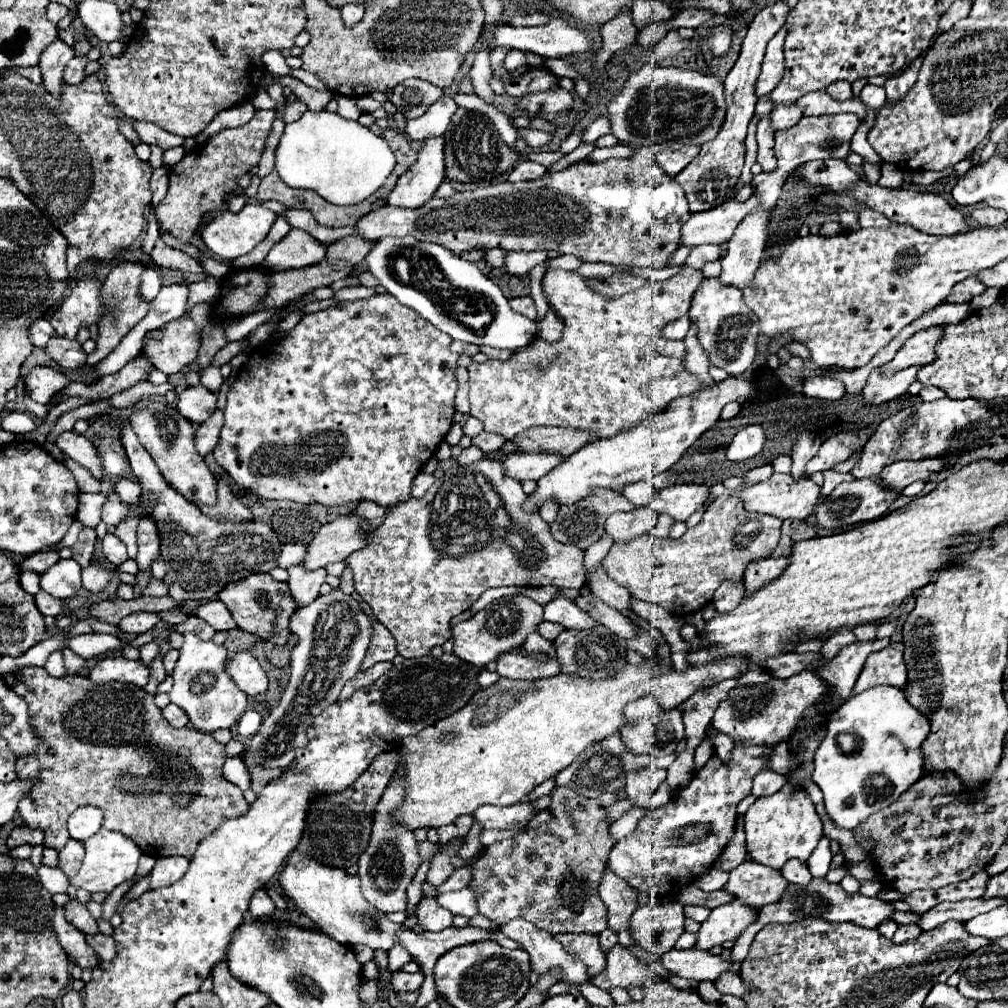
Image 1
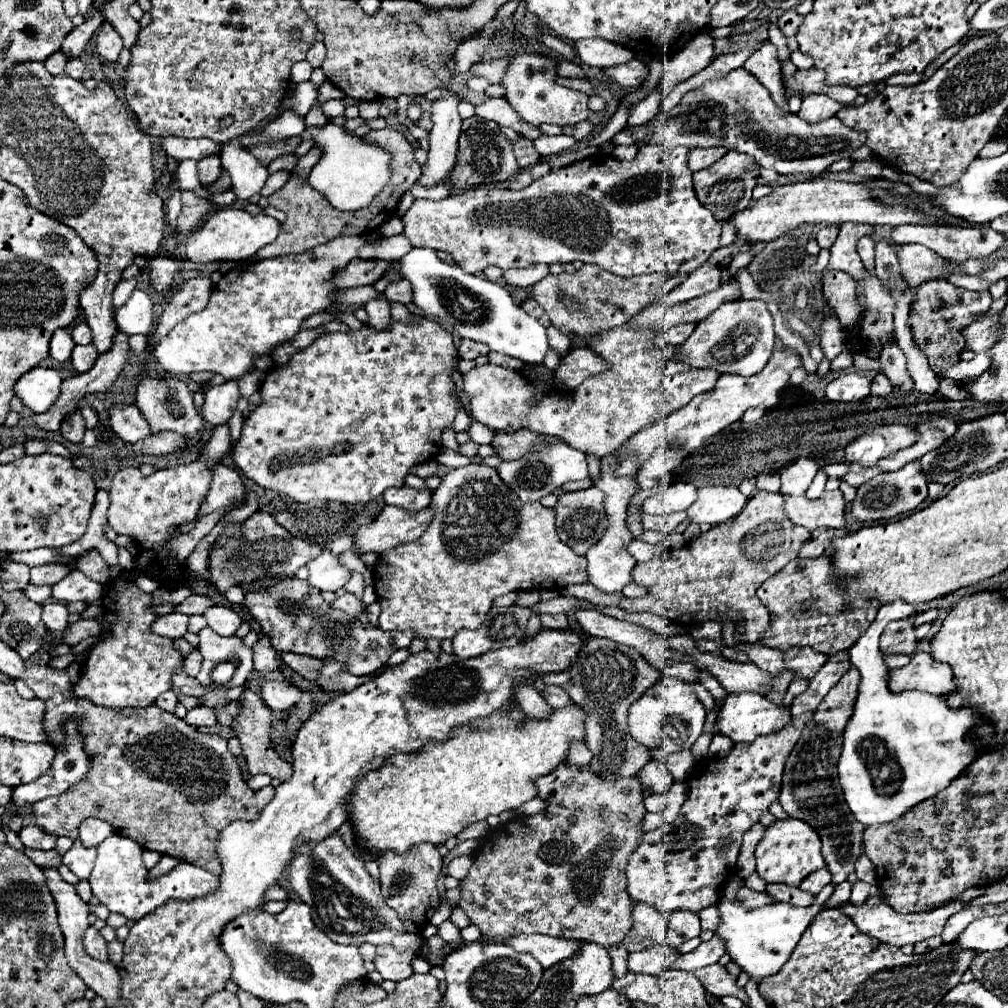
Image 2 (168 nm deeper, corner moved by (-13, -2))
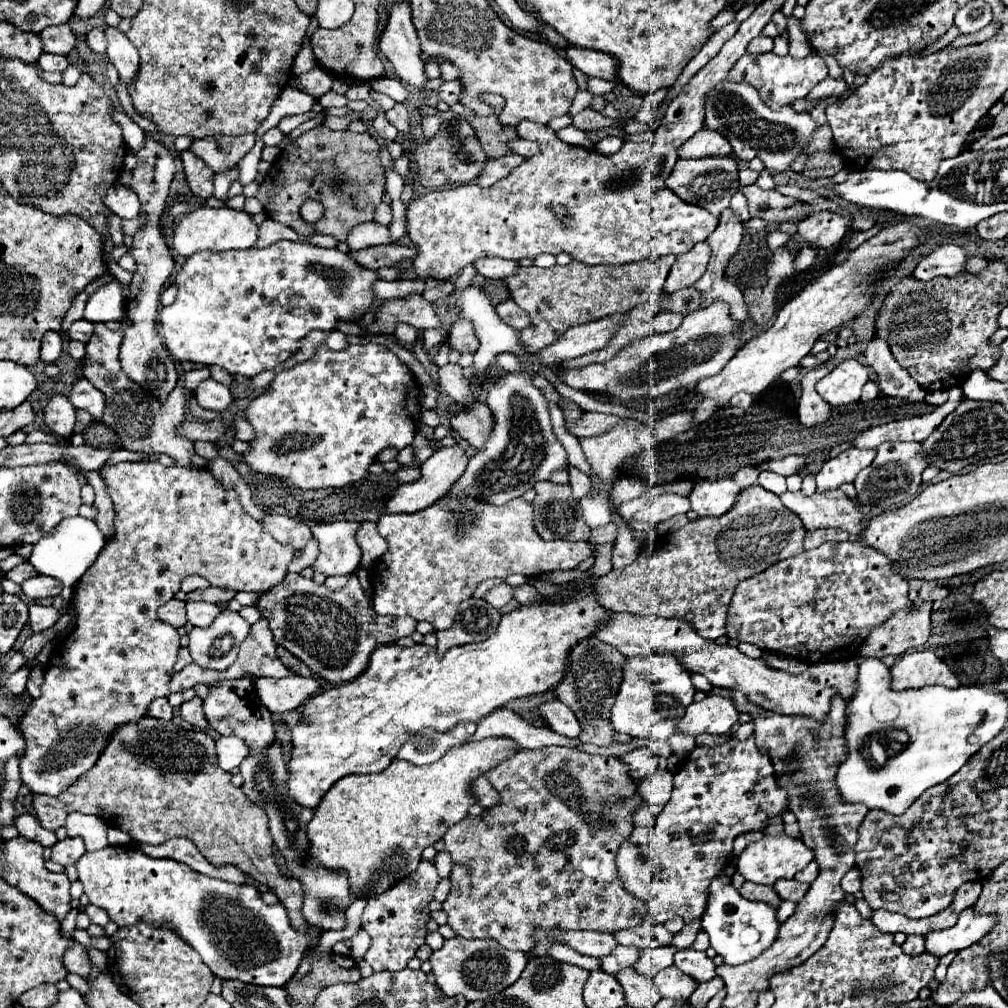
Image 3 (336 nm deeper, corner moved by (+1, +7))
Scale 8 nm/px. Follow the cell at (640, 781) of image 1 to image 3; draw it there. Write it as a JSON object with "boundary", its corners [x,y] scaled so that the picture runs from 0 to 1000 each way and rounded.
{"boundary":[[[632,742],[628,746],[622,746],[616,750],[616,754],[620,758],[624,758],[624,762],[626,762],[624,768],[630,776],[642,772],[644,768],[648,768],[652,764],[652,750],[644,742]]]}

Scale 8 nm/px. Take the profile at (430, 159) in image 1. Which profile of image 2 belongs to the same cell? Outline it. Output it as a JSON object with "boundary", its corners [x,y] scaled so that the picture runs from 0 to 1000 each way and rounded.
{"boundary":[[[439,96],[430,102],[430,128],[426,132],[428,146],[424,162],[418,166],[418,176],[414,184],[432,186],[443,180],[451,158],[453,158],[453,138],[457,130],[457,116],[453,112],[453,98]]]}

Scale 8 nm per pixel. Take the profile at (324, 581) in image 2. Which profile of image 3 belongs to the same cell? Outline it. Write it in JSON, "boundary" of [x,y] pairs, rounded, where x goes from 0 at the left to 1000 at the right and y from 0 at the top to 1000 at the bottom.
{"boundary":[[[338,516],[338,518],[328,518],[328,520],[314,520],[311,522],[311,534],[316,538],[316,554],[311,560],[313,567],[322,567],[324,571],[334,571],[334,569],[350,569],[356,560],[358,560],[358,544],[352,536],[352,530],[358,520]]]}

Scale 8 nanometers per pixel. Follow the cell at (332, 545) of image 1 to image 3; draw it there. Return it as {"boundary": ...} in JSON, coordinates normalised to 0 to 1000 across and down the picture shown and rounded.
{"boundary":[[[455,438],[449,440],[449,442],[443,442],[443,444],[434,444],[430,448],[430,452],[424,458],[418,460],[420,472],[414,478],[410,478],[410,480],[398,480],[396,486],[386,496],[382,496],[380,510],[402,510],[402,508],[408,510],[408,508],[416,508],[416,506],[424,504],[434,494],[438,494],[441,490],[441,486],[445,486],[449,482],[449,478],[459,470],[463,458],[465,458],[465,454],[461,450],[461,444]]]}

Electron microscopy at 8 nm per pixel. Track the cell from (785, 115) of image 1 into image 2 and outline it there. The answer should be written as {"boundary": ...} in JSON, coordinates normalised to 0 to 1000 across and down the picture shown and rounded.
{"boundary":[[[809,92],[809,94],[801,94],[797,98],[793,114],[795,114],[795,118],[799,118],[803,122],[813,122],[816,118],[826,116],[832,110],[832,106],[836,106],[836,102],[830,102],[816,92]]]}

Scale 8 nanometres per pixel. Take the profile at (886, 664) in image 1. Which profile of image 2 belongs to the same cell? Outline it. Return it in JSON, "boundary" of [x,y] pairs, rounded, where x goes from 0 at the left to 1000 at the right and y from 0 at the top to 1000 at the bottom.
{"boundary":[[[910,646],[908,650],[904,650],[902,660],[882,664],[882,686],[894,688],[900,684],[939,689],[947,684],[945,666],[939,658],[932,658],[922,648]]]}

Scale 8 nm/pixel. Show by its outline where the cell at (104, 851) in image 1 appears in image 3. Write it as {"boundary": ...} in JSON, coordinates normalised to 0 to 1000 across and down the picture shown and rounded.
{"boundary":[[[108,838],[92,847],[86,845],[76,855],[76,863],[82,877],[82,885],[88,889],[88,895],[100,899],[118,921],[144,913],[152,919],[174,923],[178,931],[182,931],[182,935],[186,935],[188,938],[191,938],[191,942],[197,944],[209,964],[219,972],[239,972],[255,978],[283,978],[283,974],[287,974],[291,964],[297,960],[297,954],[313,929],[311,923],[303,927],[293,925],[279,895],[271,899],[263,897],[255,879],[231,875],[227,877],[223,873],[207,871],[180,855],[150,851],[138,841]]]}

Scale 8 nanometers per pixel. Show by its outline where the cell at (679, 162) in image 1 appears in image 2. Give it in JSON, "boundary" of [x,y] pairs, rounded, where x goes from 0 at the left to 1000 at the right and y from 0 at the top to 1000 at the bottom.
{"boundary":[[[701,146],[701,148],[686,148],[684,150],[684,168],[686,170],[695,170],[701,168],[703,164],[707,164],[709,160],[713,160],[717,154],[721,152],[719,146]]]}

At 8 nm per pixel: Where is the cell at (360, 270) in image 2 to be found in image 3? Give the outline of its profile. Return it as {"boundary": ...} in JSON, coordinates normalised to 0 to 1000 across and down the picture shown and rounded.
{"boundary":[[[390,240],[390,242],[384,242],[384,244],[368,244],[368,246],[360,246],[360,248],[346,250],[346,252],[358,264],[376,268],[376,266],[382,266],[382,264],[392,264],[394,260],[398,260],[402,256],[412,256],[414,248]]]}

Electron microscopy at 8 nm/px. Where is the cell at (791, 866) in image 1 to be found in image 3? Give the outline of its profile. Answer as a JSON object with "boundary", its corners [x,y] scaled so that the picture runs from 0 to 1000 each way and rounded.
{"boundary":[[[805,855],[805,857],[803,857],[803,859],[799,859],[795,865],[791,865],[791,867],[789,867],[789,873],[805,877],[805,875],[811,871],[811,867],[813,867],[813,859],[811,859],[811,855]]]}

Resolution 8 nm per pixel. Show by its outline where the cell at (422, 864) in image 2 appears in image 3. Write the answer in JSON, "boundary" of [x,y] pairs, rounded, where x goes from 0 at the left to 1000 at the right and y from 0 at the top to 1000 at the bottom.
{"boundary":[[[418,853],[412,867],[398,873],[394,879],[386,881],[374,891],[368,891],[358,909],[358,921],[362,921],[368,929],[368,938],[362,946],[362,952],[368,956],[372,964],[380,962],[400,962],[404,954],[412,948],[414,940],[422,937],[426,927],[426,895],[430,893],[430,883],[436,875],[436,867],[428,855]]]}

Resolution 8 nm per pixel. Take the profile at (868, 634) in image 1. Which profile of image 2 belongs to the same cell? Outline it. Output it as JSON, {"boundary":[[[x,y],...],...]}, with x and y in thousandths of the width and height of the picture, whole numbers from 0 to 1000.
{"boundary":[[[906,614],[884,616],[878,622],[878,626],[874,628],[872,642],[876,648],[900,648],[900,650],[904,650],[910,642]]]}

